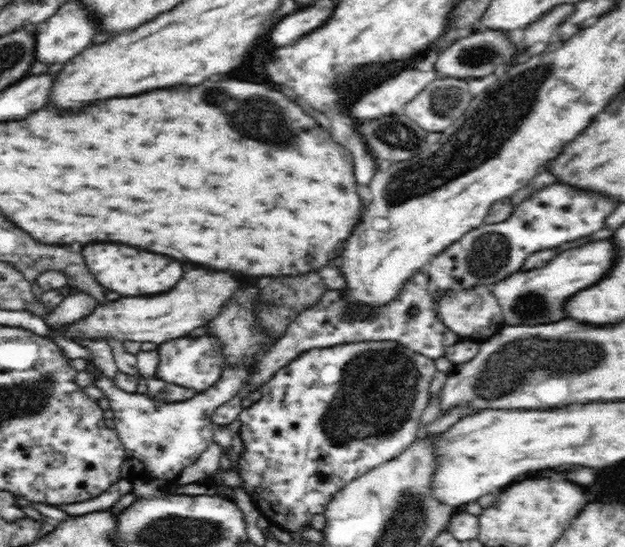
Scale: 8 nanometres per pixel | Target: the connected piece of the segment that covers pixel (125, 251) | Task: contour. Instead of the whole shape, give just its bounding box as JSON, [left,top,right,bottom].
[82,241,184,295]

